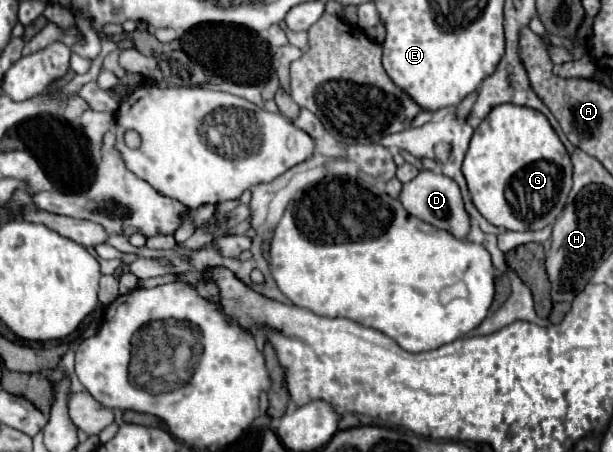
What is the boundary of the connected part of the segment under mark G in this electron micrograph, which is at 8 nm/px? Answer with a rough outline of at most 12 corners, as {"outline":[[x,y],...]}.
{"outline":[[504,103],[462,165],[480,215],[552,225],[572,163],[540,111]]}

